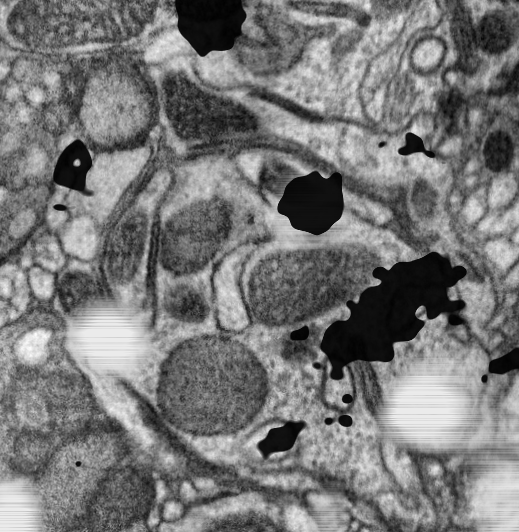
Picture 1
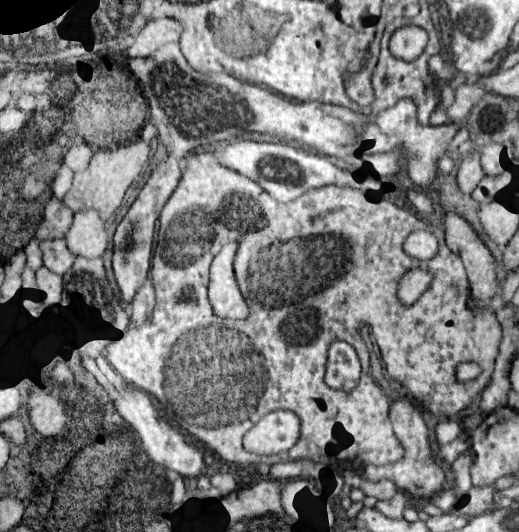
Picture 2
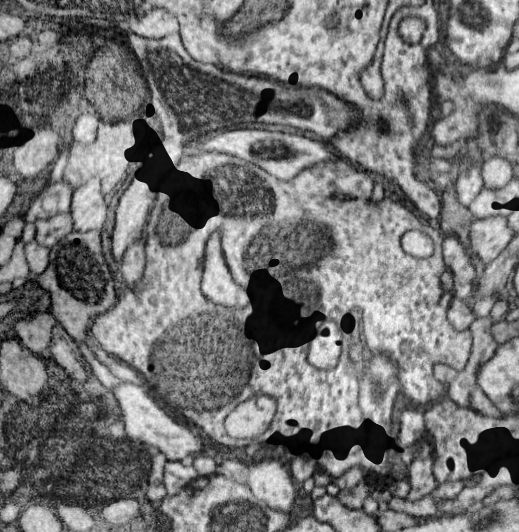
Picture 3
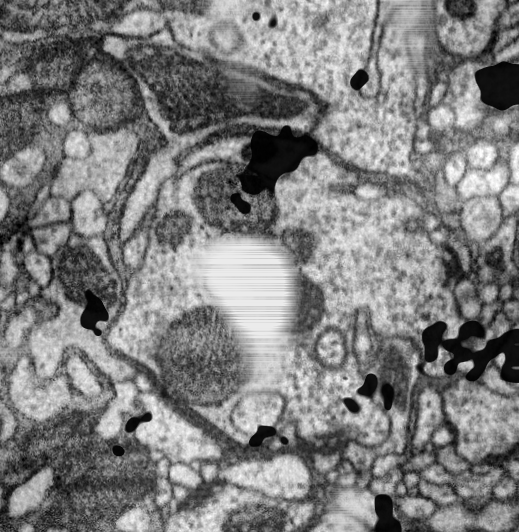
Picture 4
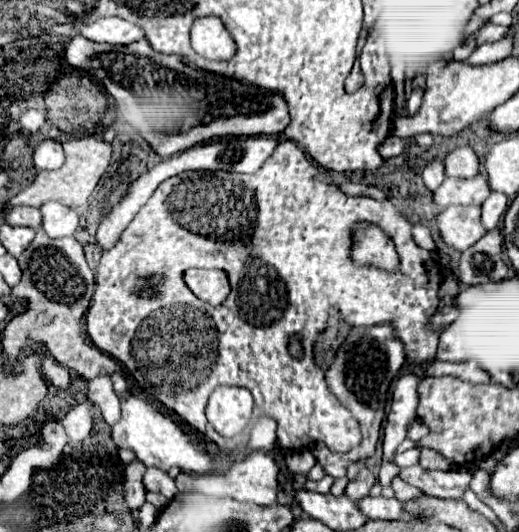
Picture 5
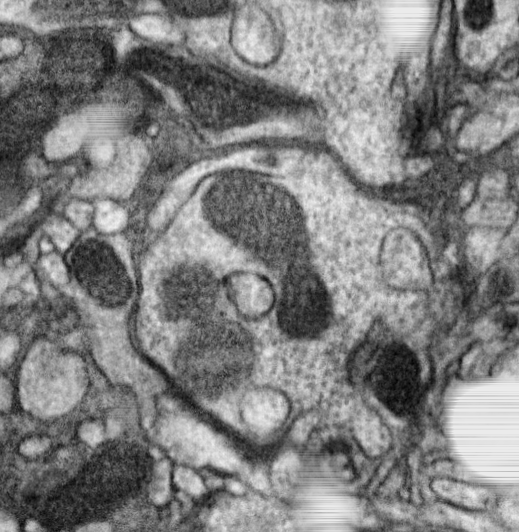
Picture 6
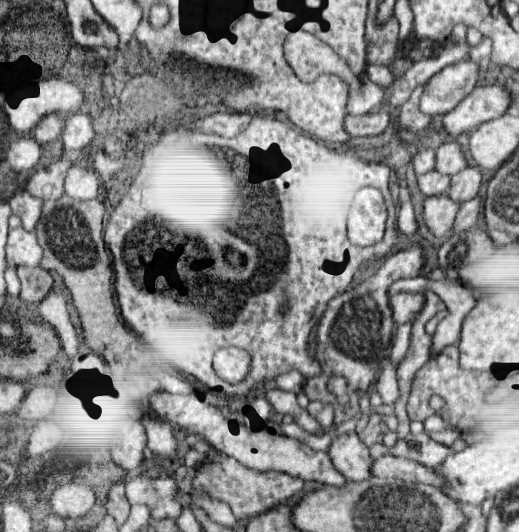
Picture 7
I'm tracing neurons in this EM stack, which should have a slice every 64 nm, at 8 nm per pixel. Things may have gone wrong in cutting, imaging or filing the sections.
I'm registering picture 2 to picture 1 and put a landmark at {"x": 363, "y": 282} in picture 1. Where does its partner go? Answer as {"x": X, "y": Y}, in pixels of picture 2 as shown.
{"x": 366, "y": 261}

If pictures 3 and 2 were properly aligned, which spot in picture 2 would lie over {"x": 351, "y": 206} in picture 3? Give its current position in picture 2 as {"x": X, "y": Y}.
{"x": 350, "y": 218}

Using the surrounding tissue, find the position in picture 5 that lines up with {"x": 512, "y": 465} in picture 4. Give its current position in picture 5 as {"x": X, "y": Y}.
{"x": 489, "y": 465}

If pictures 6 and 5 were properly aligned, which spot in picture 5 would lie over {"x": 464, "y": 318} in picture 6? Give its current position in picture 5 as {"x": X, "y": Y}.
{"x": 440, "y": 299}

